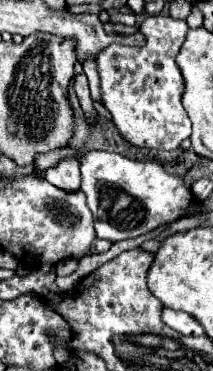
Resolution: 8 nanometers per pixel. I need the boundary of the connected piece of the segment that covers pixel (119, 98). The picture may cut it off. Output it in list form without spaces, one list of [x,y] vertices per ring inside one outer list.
[[[146,16],[142,26],[138,28],[146,36],[144,48],[132,48],[122,44],[110,44],[106,50],[98,54],[98,72],[102,80],[102,102],[112,114],[112,122],[120,136],[138,148],[156,148],[156,150],[176,150],[182,140],[190,138],[192,124],[188,120],[186,110],[182,108],[182,92],[184,78],[180,68],[176,66],[176,56],[186,40],[188,26],[184,20],[176,20],[172,16]]]

